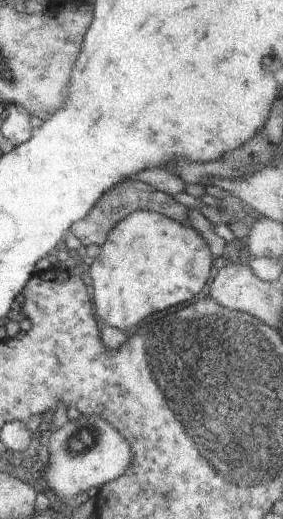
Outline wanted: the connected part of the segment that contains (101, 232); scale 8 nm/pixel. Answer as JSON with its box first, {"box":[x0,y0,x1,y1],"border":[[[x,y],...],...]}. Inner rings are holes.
{"box":[69,180,191,247],"border":[[[127,180],[123,181],[119,185],[115,185],[106,193],[103,193],[101,198],[96,202],[96,205],[87,213],[87,216],[82,218],[80,221],[74,222],[70,226],[69,231],[79,238],[81,244],[84,244],[87,247],[91,244],[101,247],[102,244],[106,242],[109,231],[129,213],[132,213],[137,209],[143,211],[155,211],[172,218],[175,222],[180,222],[184,225],[191,224],[187,218],[187,210],[189,208],[176,202],[171,195],[153,189],[147,184]]]}

